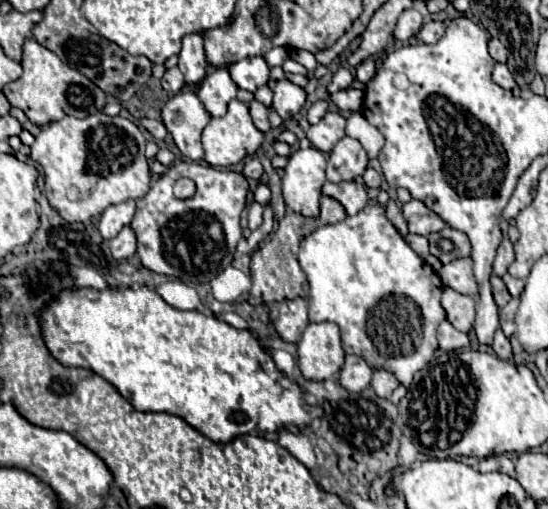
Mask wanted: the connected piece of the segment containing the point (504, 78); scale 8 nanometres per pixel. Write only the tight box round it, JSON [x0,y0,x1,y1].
[493,63,515,89]

